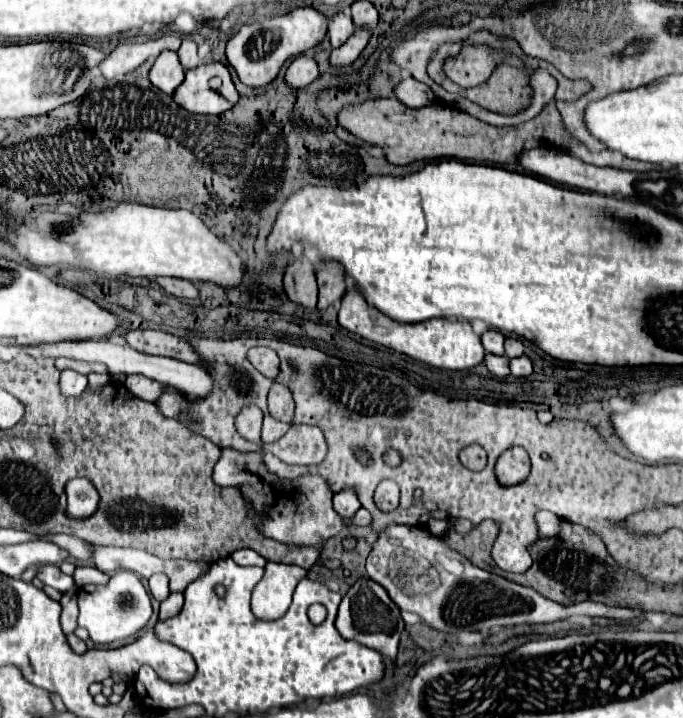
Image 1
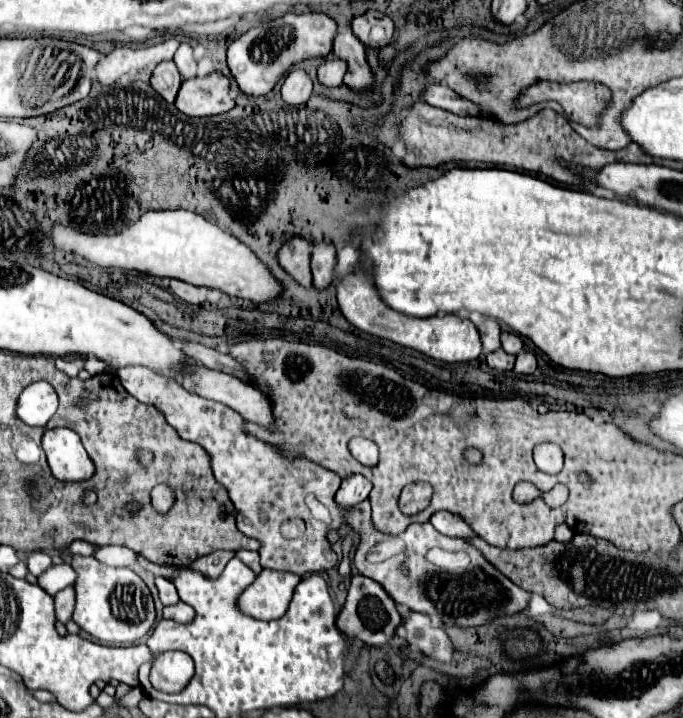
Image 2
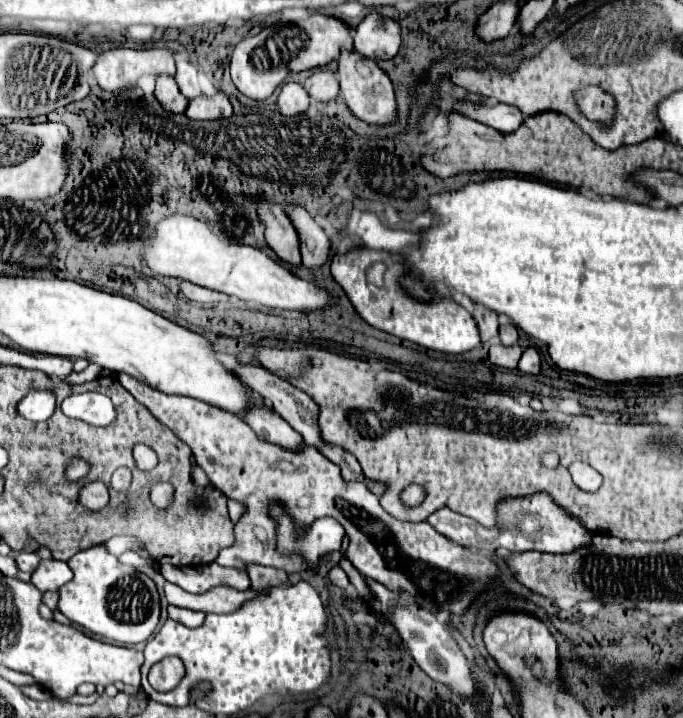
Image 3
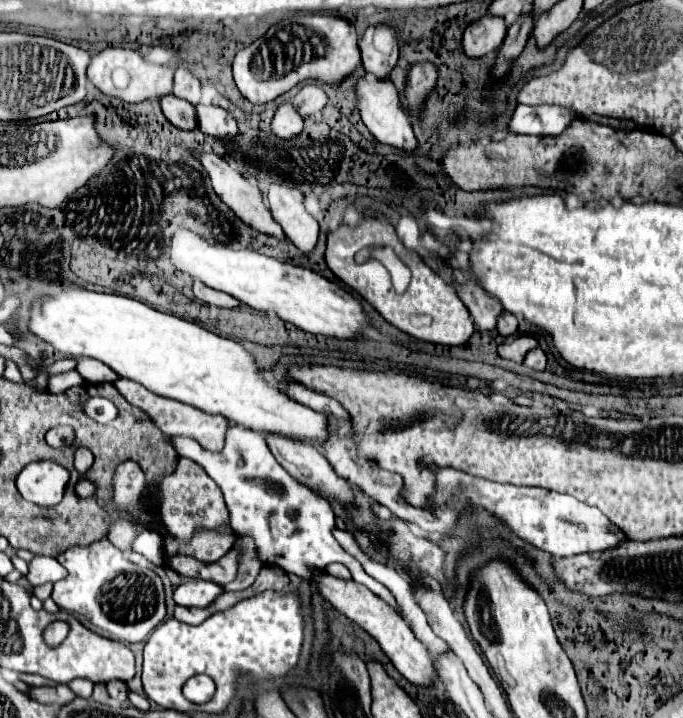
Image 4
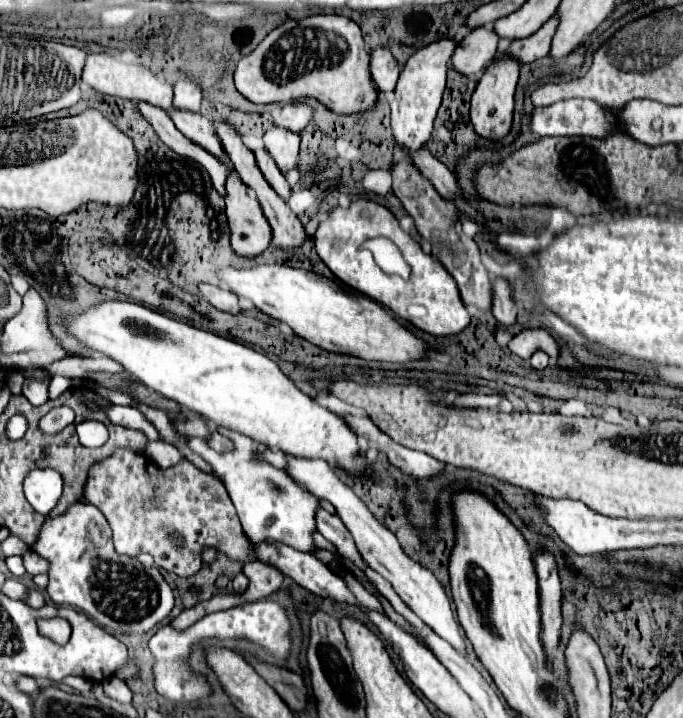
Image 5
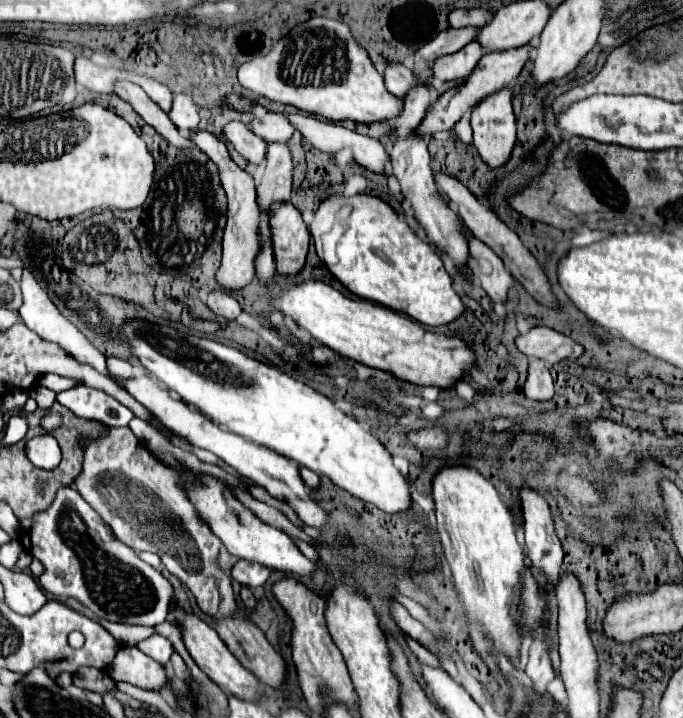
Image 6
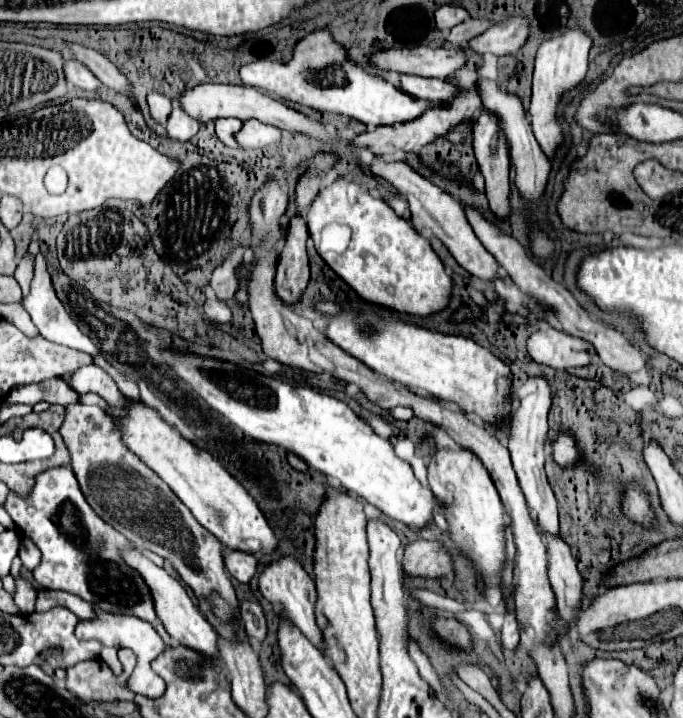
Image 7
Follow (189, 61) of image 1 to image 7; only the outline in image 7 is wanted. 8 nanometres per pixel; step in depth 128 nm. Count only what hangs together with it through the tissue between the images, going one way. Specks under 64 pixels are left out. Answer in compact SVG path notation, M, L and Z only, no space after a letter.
M178 104L174 106L170 118L168 118L168 124L166 124L166 132L170 138L174 140L180 140L180 142L186 142L190 140L196 132L198 132L198 122L192 120L192 116L188 116Z

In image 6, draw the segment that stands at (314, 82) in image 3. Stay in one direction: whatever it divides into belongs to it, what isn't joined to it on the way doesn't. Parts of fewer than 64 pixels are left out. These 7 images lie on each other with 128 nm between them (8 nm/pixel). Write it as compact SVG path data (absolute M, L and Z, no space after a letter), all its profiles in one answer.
M266 112L252 122L252 132L262 136L266 142L284 142L292 138L296 128L292 128L292 122L284 114Z

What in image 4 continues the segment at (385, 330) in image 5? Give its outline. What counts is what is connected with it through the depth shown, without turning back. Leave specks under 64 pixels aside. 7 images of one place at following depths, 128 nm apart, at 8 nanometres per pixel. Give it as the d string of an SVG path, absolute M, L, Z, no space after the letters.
M186 228L174 232L170 242L170 258L178 272L188 274L214 290L224 290L226 294L232 294L236 300L258 312L274 310L282 320L292 322L304 332L352 338L368 326L360 302L338 284L326 280L310 268L292 266L252 250L218 248L208 244L198 232Z

